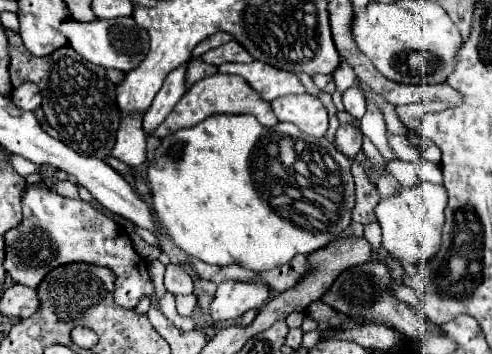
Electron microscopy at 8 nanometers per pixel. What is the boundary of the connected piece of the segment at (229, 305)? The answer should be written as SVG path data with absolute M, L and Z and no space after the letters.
M223 282L217 286L217 294L209 306L209 316L215 324L231 324L239 320L247 310L261 308L269 300L269 290L259 284Z

